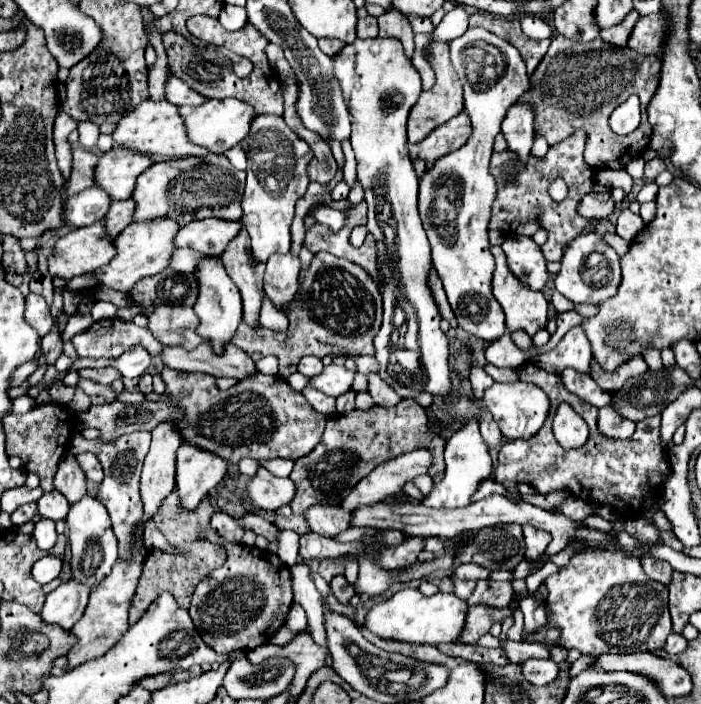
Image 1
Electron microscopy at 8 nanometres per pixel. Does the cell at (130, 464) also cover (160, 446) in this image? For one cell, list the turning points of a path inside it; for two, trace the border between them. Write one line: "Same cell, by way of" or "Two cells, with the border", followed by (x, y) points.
Two cells, with the border (143, 537), (138, 537), (135, 533), (143, 514), (143, 502), (139, 493), (140, 476), (145, 457), (150, 449), (152, 432)

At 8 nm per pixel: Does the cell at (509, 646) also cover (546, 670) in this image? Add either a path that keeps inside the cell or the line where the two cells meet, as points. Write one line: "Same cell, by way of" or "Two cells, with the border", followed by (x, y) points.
Two cells, with the border (518, 666), (521, 663), (523, 663), (524, 660), (530, 658), (550, 659)

